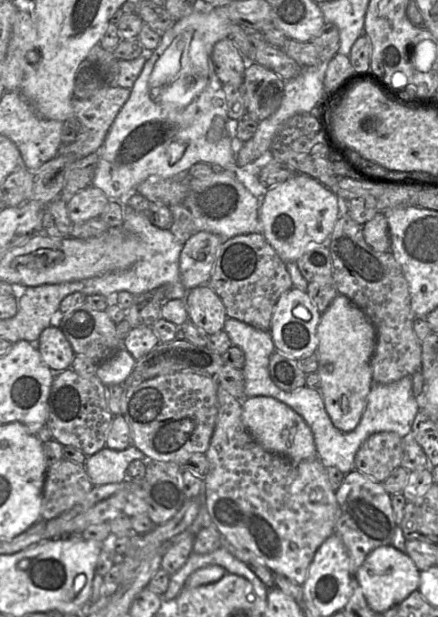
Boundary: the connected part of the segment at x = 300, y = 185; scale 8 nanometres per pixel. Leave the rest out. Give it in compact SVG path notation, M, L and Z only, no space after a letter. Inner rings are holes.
M297 172L284 182L268 188L259 209L261 233L284 262L296 262L311 243L327 244L341 215L341 199L315 178Z

